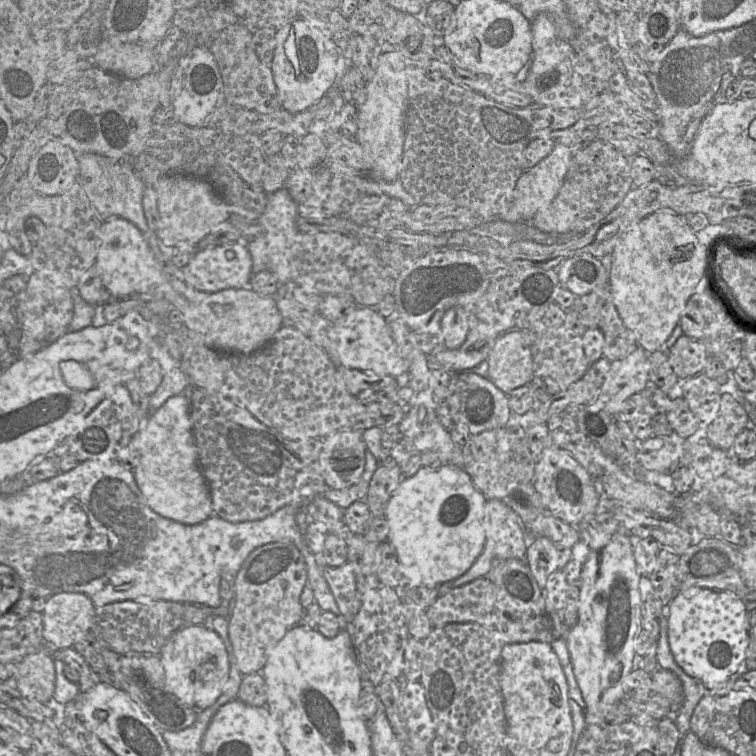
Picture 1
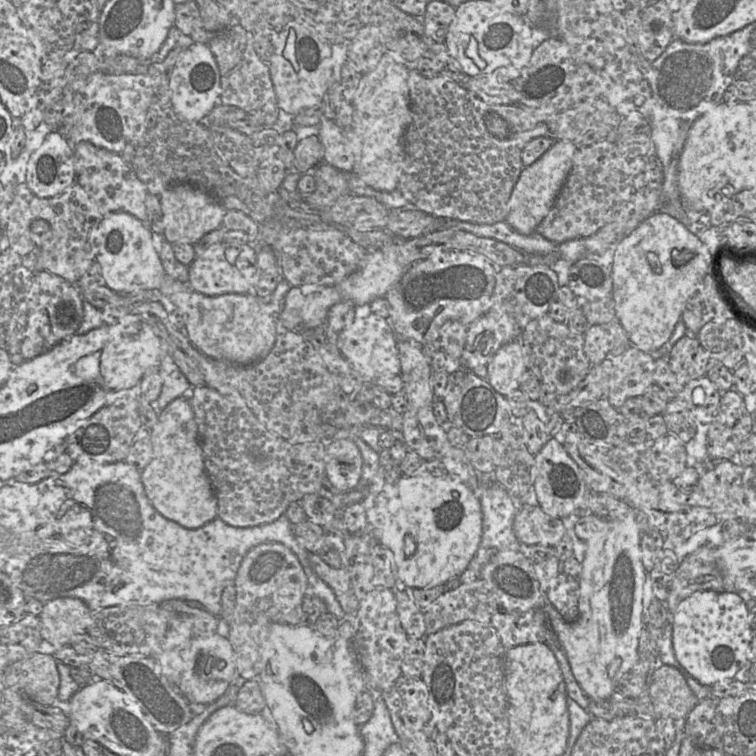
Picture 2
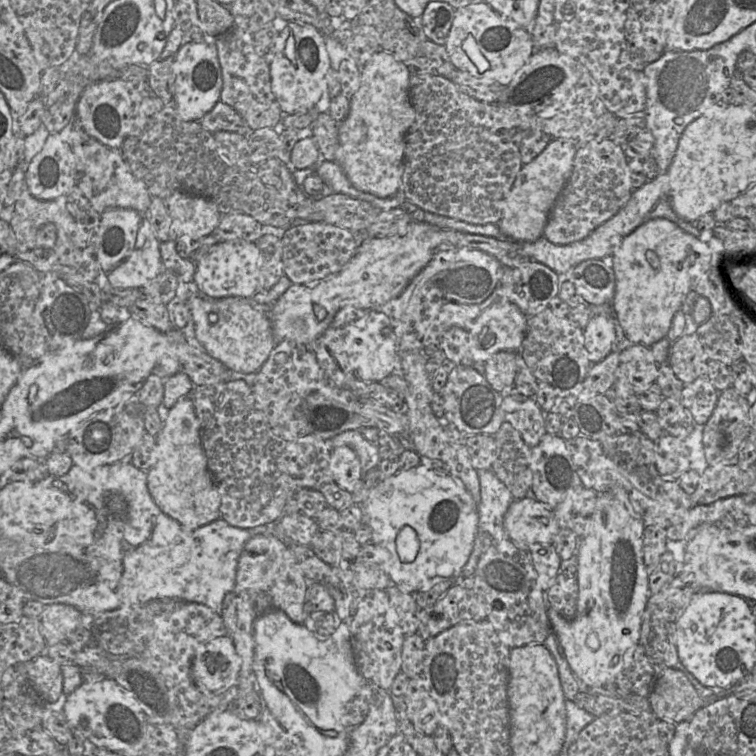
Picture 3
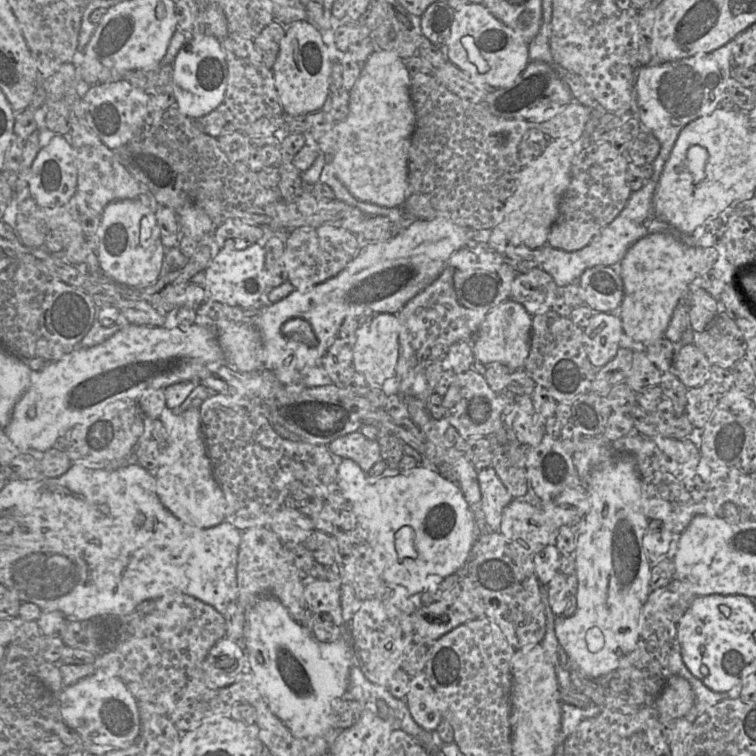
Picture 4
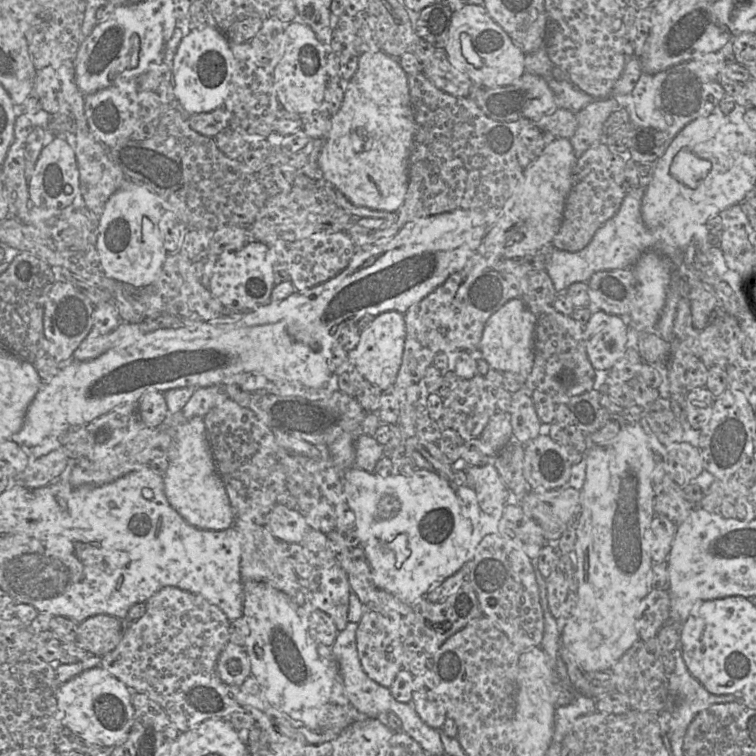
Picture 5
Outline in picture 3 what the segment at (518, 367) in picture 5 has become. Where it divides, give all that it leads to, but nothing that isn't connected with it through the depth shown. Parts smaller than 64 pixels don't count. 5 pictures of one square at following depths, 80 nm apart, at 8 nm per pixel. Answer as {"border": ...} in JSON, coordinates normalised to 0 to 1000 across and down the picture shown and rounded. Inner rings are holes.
{"border":[[[657,397],[642,409],[618,437],[620,451],[620,474],[627,479],[642,480],[663,464],[687,467],[697,437],[698,421],[679,401]]]}

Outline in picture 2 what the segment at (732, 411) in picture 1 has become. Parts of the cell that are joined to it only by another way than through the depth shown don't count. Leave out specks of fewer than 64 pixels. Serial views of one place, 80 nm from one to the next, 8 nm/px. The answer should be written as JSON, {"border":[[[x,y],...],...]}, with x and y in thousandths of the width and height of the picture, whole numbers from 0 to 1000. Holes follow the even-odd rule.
{"border":[[[972,515],[955,519],[950,542],[938,561],[934,579],[939,610],[975,611],[981,585],[997,571],[997,552],[987,541],[984,526]]]}

